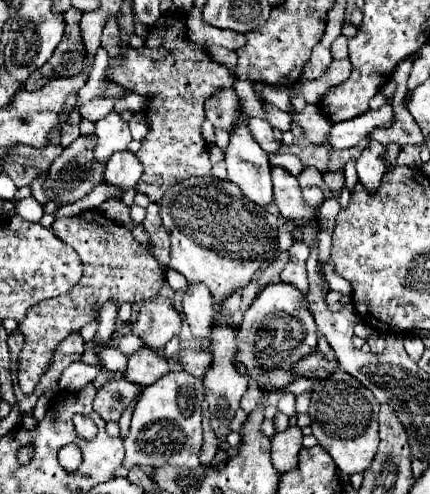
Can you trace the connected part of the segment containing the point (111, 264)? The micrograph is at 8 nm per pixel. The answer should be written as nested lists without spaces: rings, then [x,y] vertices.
[[[87,210],[77,216],[55,220],[51,230],[75,248],[85,268],[79,286],[73,286],[67,294],[41,300],[31,306],[25,320],[19,322],[19,332],[25,338],[25,346],[19,354],[19,384],[25,394],[33,392],[39,376],[49,368],[55,346],[71,332],[99,320],[105,302],[115,302],[117,306],[125,302],[145,302],[155,298],[165,282],[165,274],[155,256],[151,256],[151,252],[147,252],[125,226],[109,222],[99,210]]]

